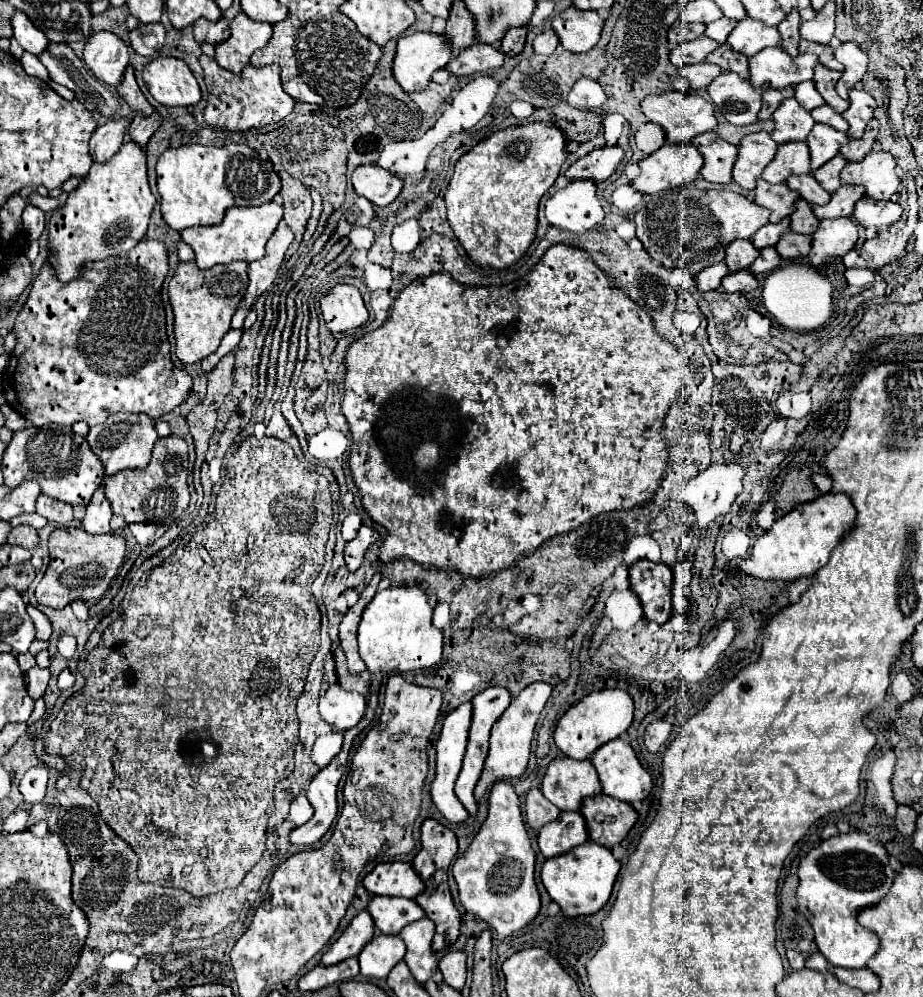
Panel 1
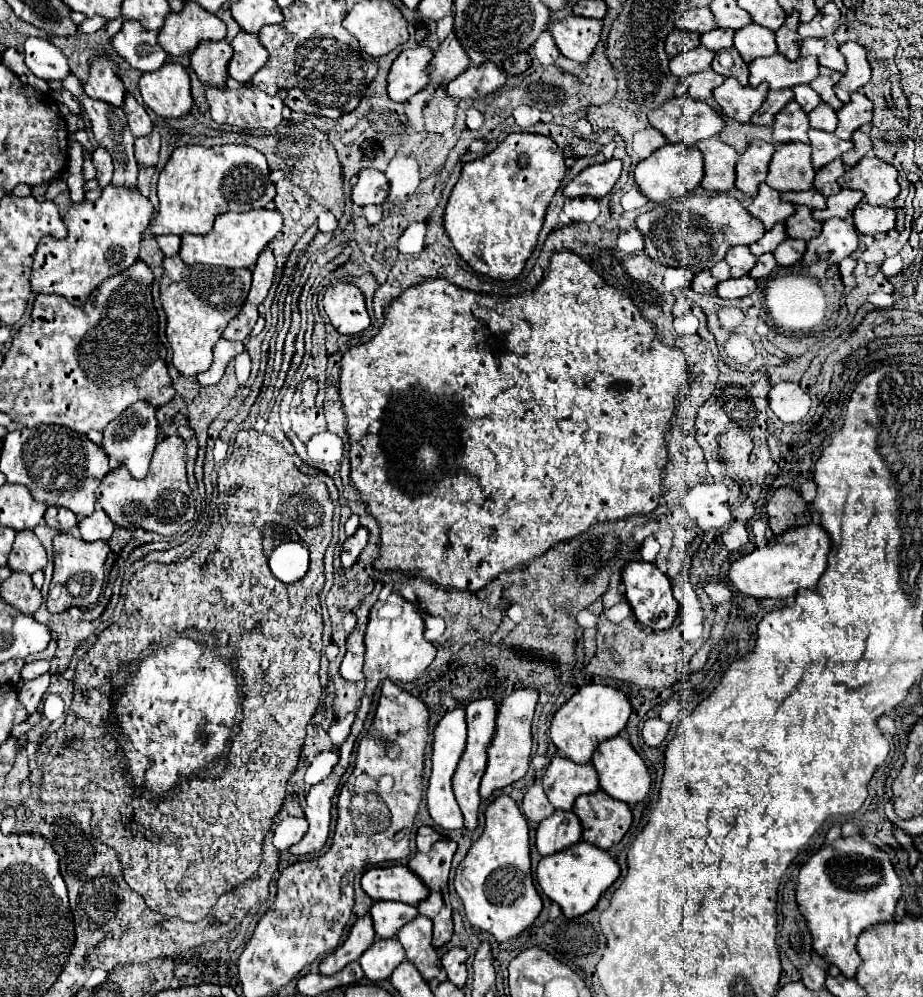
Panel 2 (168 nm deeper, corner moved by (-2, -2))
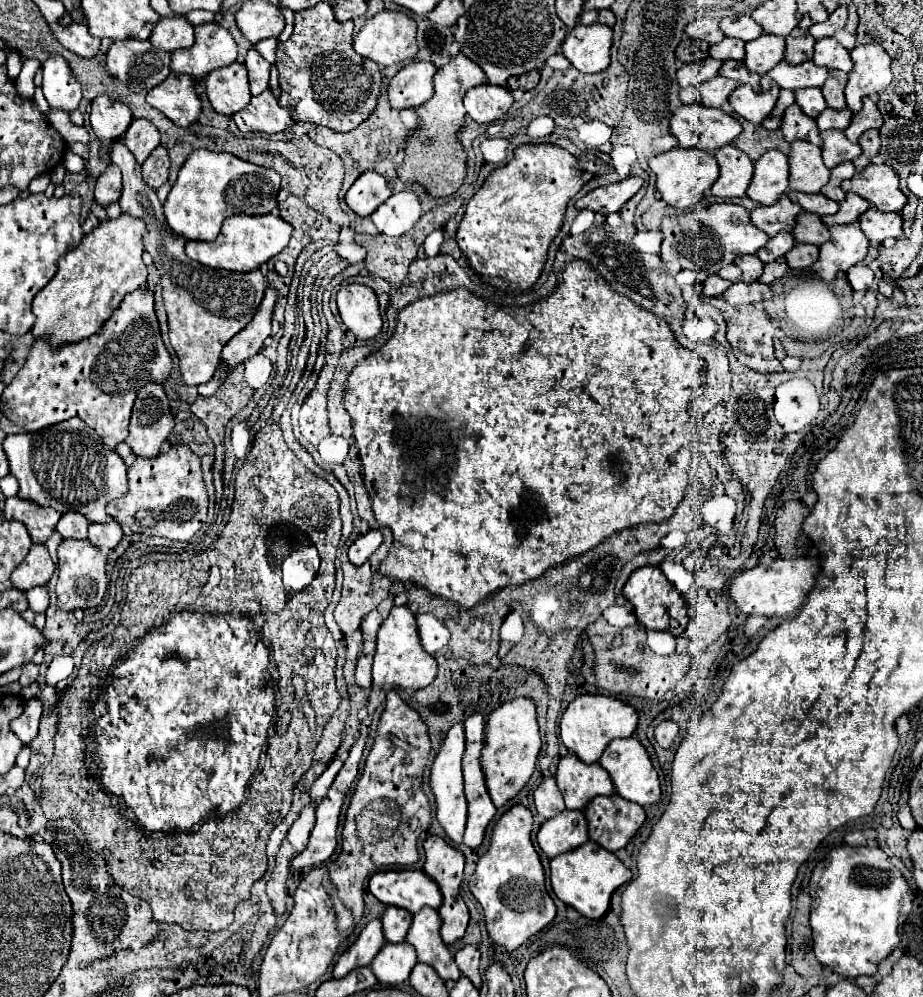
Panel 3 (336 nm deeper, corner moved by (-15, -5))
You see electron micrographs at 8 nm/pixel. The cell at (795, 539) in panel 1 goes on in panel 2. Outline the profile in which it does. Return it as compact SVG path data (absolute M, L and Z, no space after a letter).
M807 524L791 528L763 548L755 548L751 554L745 554L729 568L729 580L743 592L753 598L787 598L795 596L801 588L815 588L821 572L827 568L827 554L831 552L829 534L819 528L819 524Z

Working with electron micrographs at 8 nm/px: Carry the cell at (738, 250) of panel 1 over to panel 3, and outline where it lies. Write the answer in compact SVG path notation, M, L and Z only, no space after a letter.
M740 255L738 259L734 259L734 265L742 271L742 283L754 283L760 277L760 271L764 269L764 263L758 259L758 255Z

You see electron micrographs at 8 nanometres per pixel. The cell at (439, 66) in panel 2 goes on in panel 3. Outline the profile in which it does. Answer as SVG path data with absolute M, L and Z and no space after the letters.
M464 53L452 57L444 67L440 67L434 75L434 95L416 107L416 115L420 127L406 137L404 143L404 163L398 169L398 177L404 183L418 183L432 199L442 199L454 195L466 179L466 153L462 143L458 143L458 133L464 127L466 109L462 99L468 89L488 83L484 71L476 67L476 63L468 61Z

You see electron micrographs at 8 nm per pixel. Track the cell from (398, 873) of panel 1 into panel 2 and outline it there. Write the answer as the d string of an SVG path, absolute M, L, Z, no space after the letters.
M407 866L371 868L361 878L363 890L377 900L397 900L417 906L419 900L427 898L427 886Z

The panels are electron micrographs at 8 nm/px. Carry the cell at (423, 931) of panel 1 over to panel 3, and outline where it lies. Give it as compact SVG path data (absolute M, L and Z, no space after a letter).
M424 907L412 917L406 941L414 945L418 961L432 965L444 981L456 981L460 977L460 969L454 963L454 955L448 951L440 937L440 915L436 909Z

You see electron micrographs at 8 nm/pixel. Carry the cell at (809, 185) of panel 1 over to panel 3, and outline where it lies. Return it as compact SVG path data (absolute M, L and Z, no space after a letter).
M788 191L788 197L790 201L798 203L804 211L808 213L816 213L820 217L824 215L832 215L838 211L838 203L824 197L822 193L816 193L816 195L808 195L808 193L800 193L800 191Z

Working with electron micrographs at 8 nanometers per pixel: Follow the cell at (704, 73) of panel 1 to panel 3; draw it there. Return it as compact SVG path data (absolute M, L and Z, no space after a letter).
M718 75L716 79L710 79L708 83L700 85L700 103L708 105L708 107L722 107L722 103L726 103L728 95L736 87L738 87L736 81Z

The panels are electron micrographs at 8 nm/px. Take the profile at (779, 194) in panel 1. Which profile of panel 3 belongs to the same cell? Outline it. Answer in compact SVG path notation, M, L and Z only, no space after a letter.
M786 195L780 197L774 205L768 207L756 207L750 211L752 223L764 231L768 237L778 235L780 231L792 231L796 215L802 211L798 203L792 203Z

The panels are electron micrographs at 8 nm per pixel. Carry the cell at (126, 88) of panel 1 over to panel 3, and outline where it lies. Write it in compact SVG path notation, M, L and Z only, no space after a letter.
M134 119L124 135L124 145L142 165L150 157L150 153L160 145L160 133L146 119Z

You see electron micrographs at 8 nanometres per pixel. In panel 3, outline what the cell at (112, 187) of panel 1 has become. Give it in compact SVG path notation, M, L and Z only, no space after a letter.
M124 215L120 219L108 219L100 223L92 233L84 235L80 247L68 251L68 255L60 257L58 273L52 277L52 283L36 295L32 301L32 313L36 315L36 323L30 333L34 339L48 337L50 347L58 349L68 343L78 343L90 335L94 335L120 307L124 295L136 291L146 283L146 265L142 263L144 253L144 235L146 227L142 219L132 219Z

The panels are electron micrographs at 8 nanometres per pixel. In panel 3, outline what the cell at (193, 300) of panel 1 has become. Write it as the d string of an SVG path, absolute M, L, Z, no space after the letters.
M122 141L112 145L110 161L120 167L124 177L124 189L120 197L122 211L134 219L142 219L148 227L148 233L144 235L144 249L152 255L154 265L160 271L162 299L170 325L170 345L178 357L182 381L184 385L208 383L220 363L222 347L252 321L266 291L266 277L260 273L260 269L232 273L224 269L210 269L188 259L184 253L186 239L168 231L162 203L158 201L156 191L144 187L140 165L136 159L132 159L132 153L124 147Z

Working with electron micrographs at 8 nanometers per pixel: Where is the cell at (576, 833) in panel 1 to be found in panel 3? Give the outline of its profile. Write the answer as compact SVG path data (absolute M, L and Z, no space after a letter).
M566 809L560 815L548 819L540 827L536 841L550 859L580 847L588 841L588 823L584 819L584 813Z

